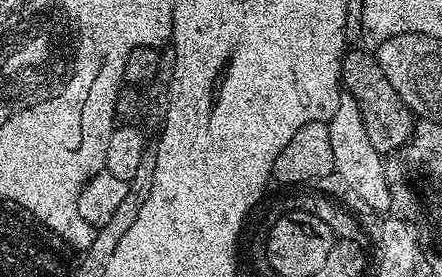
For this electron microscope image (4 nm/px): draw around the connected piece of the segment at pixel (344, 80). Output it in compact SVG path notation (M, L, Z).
M350 47L341 59L341 87L353 97L363 114L363 126L367 126L367 136L371 138L371 146L382 154L404 149L415 131L413 111L399 98L395 86L387 82L387 74L383 74L383 66L379 66L376 55L364 47Z

